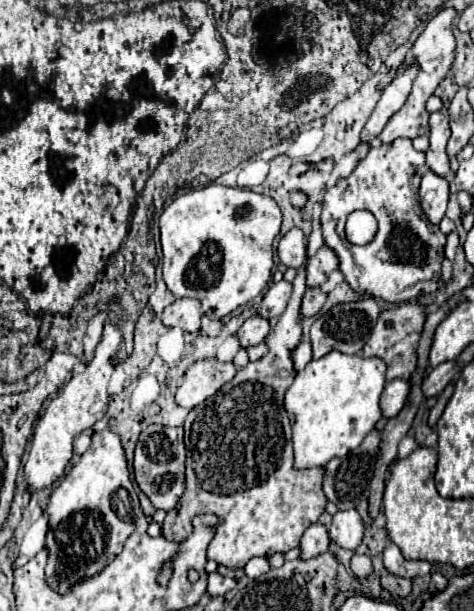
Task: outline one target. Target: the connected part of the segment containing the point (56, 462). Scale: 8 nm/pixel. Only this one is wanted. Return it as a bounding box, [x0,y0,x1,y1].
[24,319,122,493]

